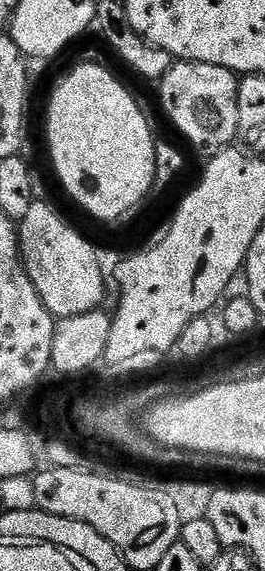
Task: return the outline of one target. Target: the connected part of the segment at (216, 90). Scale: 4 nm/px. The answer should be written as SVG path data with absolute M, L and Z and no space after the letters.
M183 61L173 62L172 67L164 74L163 79L159 80L160 103L164 106L164 111L168 114L168 119L174 126L180 130L180 135L192 147L197 147L200 151L212 151L208 153L219 153L225 149L231 148L237 142L236 134L238 133L238 85L240 79L236 72L226 69L222 65L210 65L209 63L186 63Z

